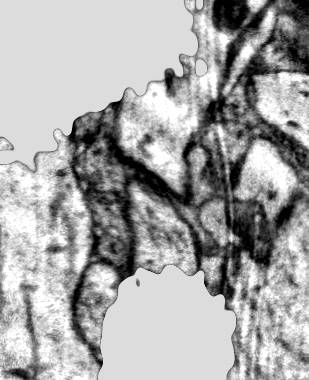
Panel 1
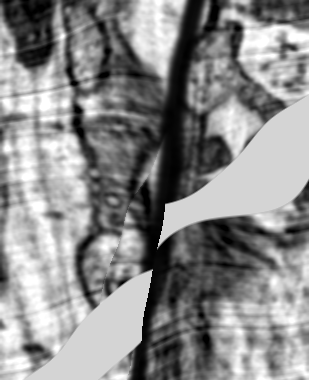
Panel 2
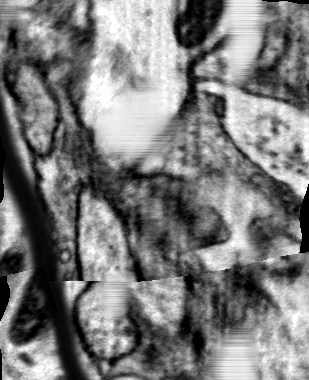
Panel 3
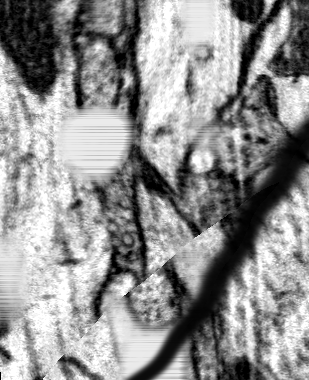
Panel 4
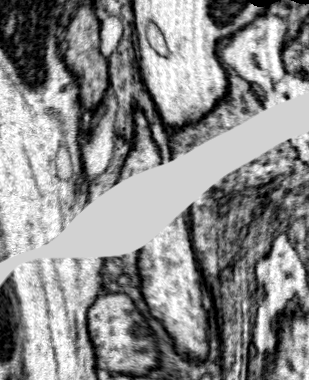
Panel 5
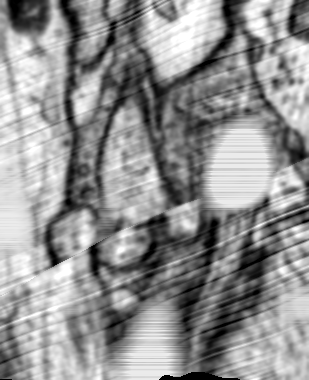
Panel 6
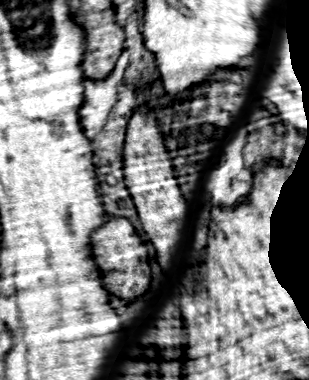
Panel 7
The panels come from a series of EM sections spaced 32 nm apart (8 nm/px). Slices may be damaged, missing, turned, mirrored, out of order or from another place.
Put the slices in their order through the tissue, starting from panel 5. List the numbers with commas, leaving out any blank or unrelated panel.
5, 6, 7, 3, 2, 4, 1

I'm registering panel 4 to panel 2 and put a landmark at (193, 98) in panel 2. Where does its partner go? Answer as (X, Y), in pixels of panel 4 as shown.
(234, 164)

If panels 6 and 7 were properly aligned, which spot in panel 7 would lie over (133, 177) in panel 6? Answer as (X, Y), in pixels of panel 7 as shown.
(157, 188)

